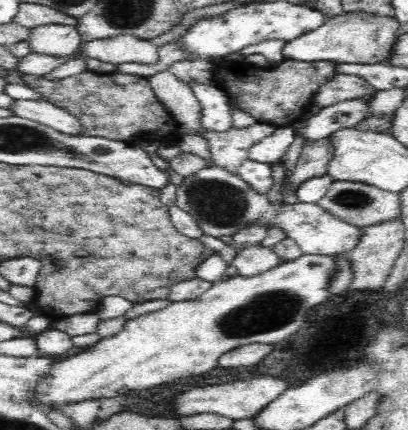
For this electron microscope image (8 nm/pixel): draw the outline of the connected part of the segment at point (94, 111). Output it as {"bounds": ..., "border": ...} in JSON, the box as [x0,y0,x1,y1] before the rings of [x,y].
{"bounds":[21,70,179,145],"border":[[[87,70],[63,80],[47,80],[30,74],[22,74],[21,78],[29,87],[41,93],[43,98],[50,100],[58,107],[67,109],[70,114],[79,119],[82,125],[82,132],[79,136],[97,136],[130,144],[135,144],[137,140],[141,140],[141,137],[155,137],[160,143],[177,145],[179,138],[177,124],[168,108],[156,97],[148,77],[125,74],[116,70],[102,74]]]}

